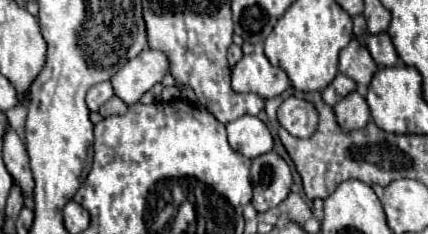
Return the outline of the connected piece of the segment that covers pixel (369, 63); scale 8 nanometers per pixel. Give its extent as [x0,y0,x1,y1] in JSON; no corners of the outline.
[338,39,378,87]

